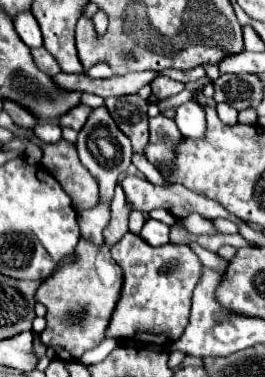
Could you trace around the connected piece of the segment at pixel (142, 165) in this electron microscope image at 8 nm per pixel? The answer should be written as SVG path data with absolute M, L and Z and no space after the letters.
M133 155L133 165L151 181L151 183L155 183L155 185L161 185L161 187L165 187L165 183L163 183L163 177L159 175L159 171L145 159L145 157L139 157L139 155Z

